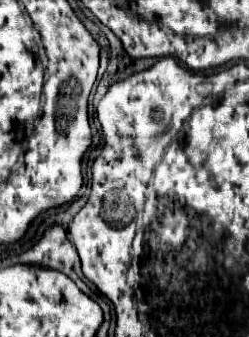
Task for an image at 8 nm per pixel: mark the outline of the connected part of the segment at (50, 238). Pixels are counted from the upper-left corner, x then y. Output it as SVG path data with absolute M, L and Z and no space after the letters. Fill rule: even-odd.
M62 225L48 227L44 231L44 235L40 237L40 241L36 241L36 245L32 245L28 251L24 251L20 255L20 259L22 259L22 263L46 265L46 267L52 267L56 271L66 273L84 293L88 293L92 299L100 301L100 295L92 293L90 287L78 277L78 273L76 273L78 253L76 253L74 245L68 241Z

